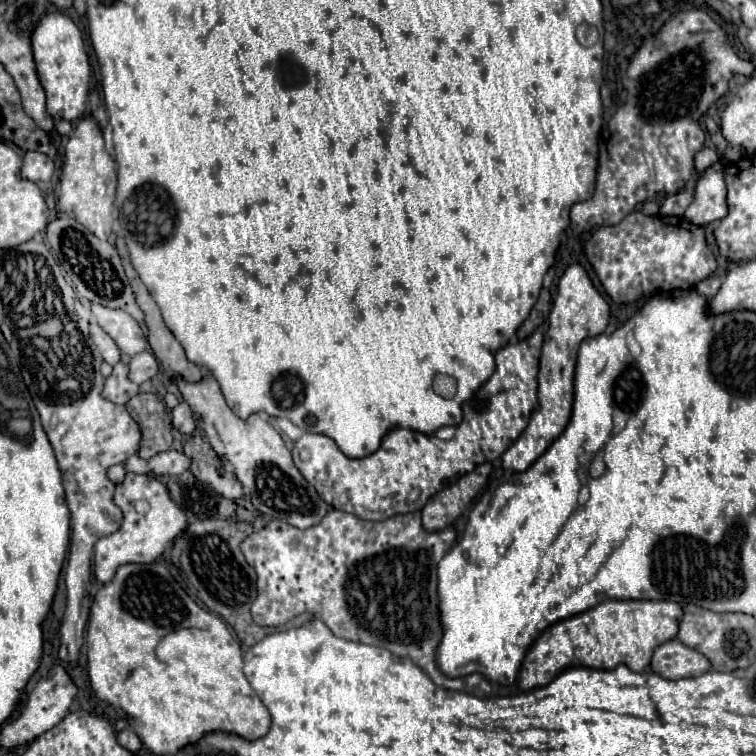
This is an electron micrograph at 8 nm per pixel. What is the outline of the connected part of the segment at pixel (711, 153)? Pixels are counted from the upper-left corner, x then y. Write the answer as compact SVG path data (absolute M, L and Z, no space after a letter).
M702 148L694 156L694 168L696 168L696 172L704 172L708 166L712 166L716 162L718 162L718 154L716 154L714 148Z

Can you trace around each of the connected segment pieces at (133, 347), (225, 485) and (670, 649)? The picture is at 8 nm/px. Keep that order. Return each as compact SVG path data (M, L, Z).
M92 304L92 314L94 314L98 326L106 334L110 334L110 338L116 342L116 346L124 354L136 356L146 350L146 344L148 344L146 334L142 332L138 322L130 314L126 314L124 310L106 308L100 304Z
M190 436L184 444L184 454L190 456L190 472L204 484L210 484L224 498L242 498L244 492L232 472L232 464L224 464L212 446L198 436Z
M680 640L664 642L652 656L652 670L668 680L680 676L700 676L710 670L710 660L694 648L684 646Z

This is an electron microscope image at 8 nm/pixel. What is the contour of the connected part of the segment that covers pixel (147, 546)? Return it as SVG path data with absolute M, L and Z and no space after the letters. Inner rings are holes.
M128 472L124 482L116 486L114 502L122 508L124 522L118 532L100 538L94 546L94 574L96 580L102 584L110 582L116 574L116 568L122 564L148 564L156 560L164 552L166 544L172 542L186 528L186 514L172 502L166 486L160 480L150 478L146 474Z

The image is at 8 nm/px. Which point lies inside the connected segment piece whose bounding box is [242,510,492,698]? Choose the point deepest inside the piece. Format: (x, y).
(351, 572)

